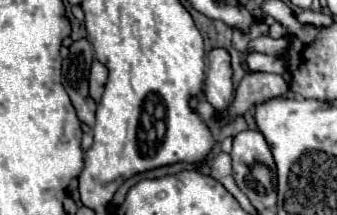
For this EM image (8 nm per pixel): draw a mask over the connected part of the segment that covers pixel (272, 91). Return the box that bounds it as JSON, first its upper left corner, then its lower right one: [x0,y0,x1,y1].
[220,72,288,118]

